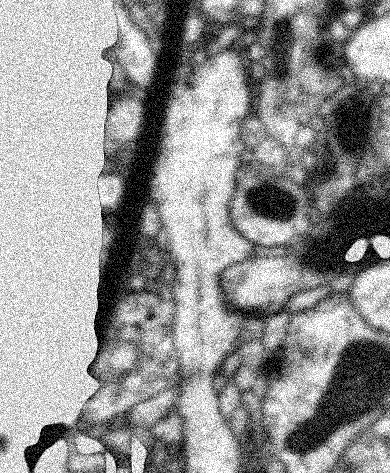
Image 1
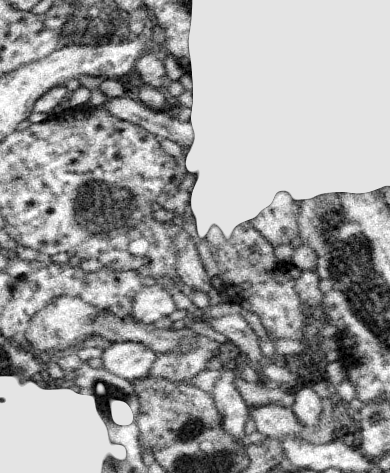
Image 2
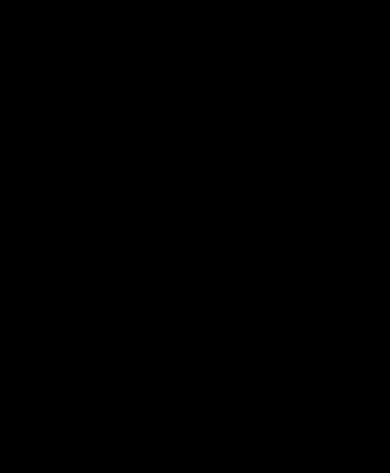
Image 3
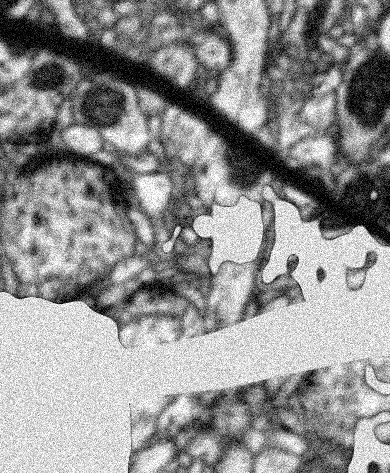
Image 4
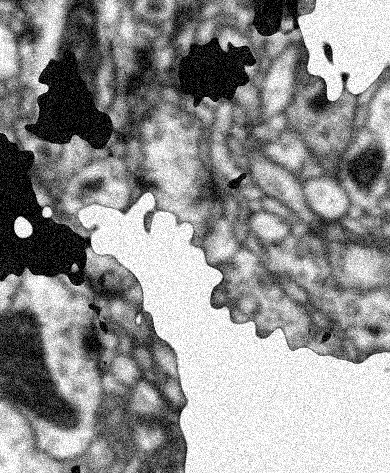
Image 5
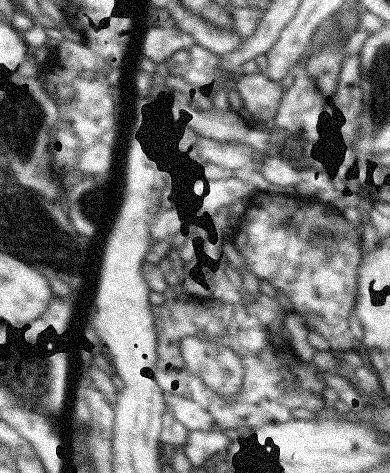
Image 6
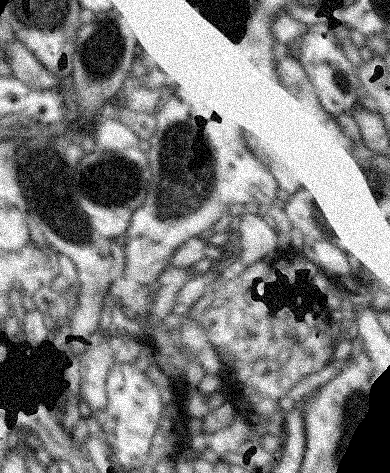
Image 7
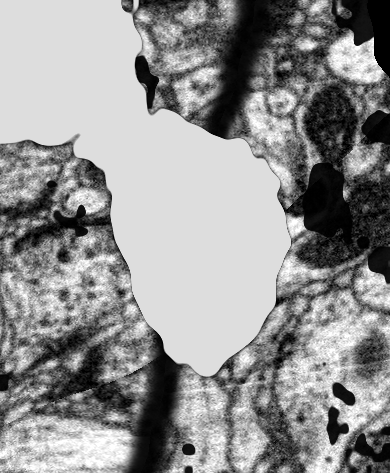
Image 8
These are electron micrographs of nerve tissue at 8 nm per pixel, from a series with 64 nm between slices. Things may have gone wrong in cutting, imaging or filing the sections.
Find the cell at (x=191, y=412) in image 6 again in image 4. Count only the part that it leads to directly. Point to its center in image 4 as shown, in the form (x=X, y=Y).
(x=151, y=463)

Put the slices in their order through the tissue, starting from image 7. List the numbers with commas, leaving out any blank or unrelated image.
7, 4, 8, 6, 1, 5, 2

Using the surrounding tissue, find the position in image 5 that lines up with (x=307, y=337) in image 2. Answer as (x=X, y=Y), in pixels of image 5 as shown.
(x=167, y=111)

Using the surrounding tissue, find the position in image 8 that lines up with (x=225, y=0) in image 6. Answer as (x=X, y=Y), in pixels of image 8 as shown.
(x=187, y=17)

